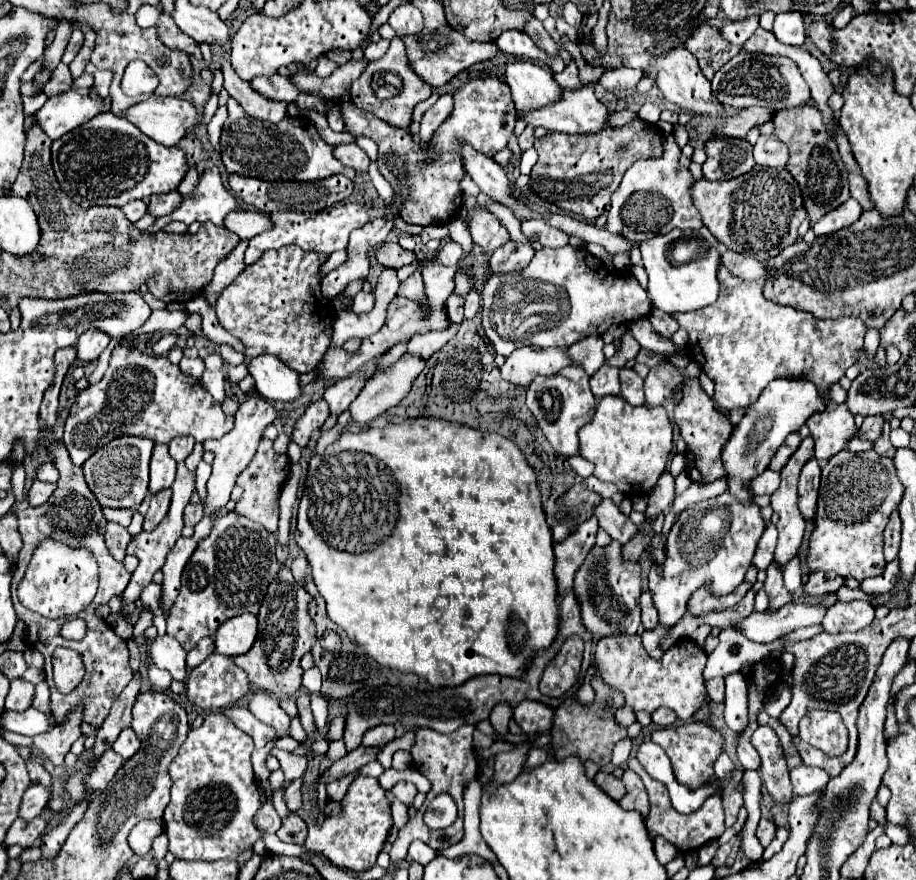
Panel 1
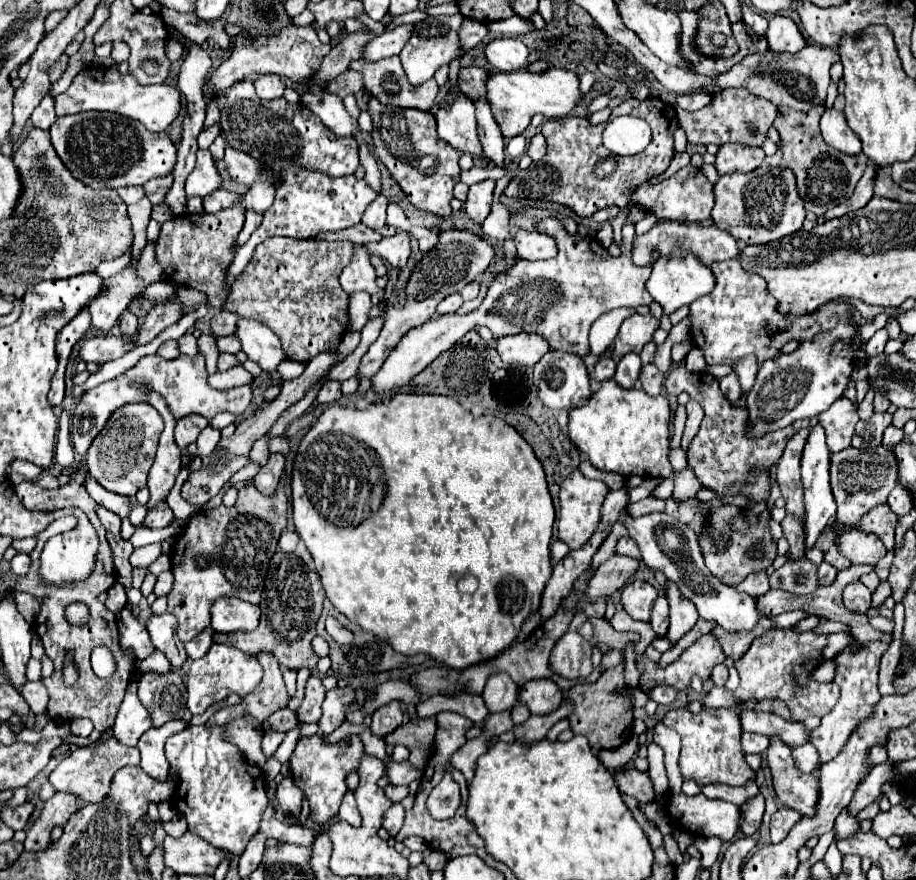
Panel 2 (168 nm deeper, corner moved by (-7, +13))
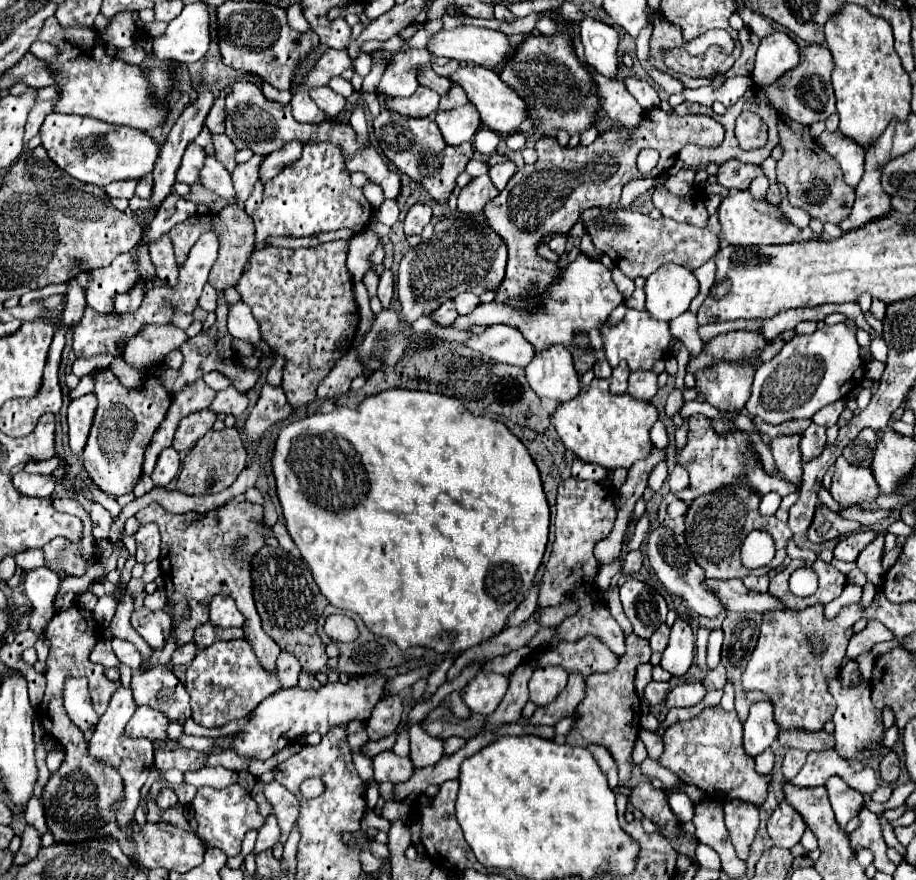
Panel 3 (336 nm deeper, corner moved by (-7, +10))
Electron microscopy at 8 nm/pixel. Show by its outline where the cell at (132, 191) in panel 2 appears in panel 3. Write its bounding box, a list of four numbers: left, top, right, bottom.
[103,180,137,198]

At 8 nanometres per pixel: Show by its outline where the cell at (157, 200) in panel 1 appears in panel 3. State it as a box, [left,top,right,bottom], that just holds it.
[135,176,153,198]

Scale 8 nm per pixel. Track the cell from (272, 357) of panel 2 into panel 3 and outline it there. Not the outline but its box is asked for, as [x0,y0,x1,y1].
[227,300,261,346]

